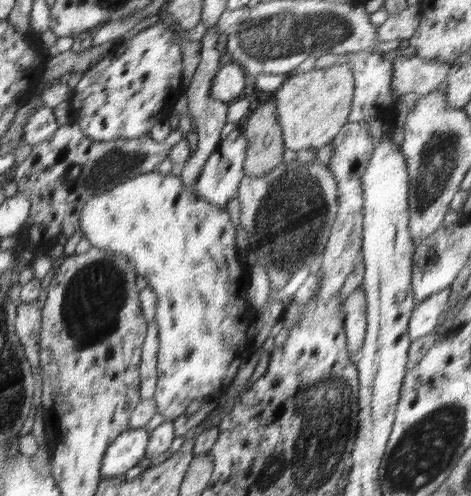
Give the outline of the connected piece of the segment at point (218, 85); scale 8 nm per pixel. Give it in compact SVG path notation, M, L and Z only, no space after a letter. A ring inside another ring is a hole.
M222 62L210 88L210 98L221 104L229 104L244 95L245 70L238 63Z

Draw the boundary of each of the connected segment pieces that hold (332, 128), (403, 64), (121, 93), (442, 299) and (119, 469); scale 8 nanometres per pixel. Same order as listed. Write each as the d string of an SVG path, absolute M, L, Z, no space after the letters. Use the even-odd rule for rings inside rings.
M348 63L288 75L274 94L285 149L297 152L310 148L320 149L331 143L347 124L354 90L353 72Z
M404 53L393 62L392 98L401 100L406 93L419 97L438 90L448 78L451 65L437 60L426 60L418 55Z
M162 23L140 31L129 40L117 42L114 49L96 64L90 65L73 90L72 106L78 108L77 127L91 142L136 138L172 116L178 99L185 94L182 87L182 51L172 31Z
M445 288L415 305L408 323L408 336L412 342L436 330L438 320L447 308L449 296L450 288Z
M145 427L119 434L106 449L101 464L101 478L121 480L127 470L136 466L145 456L149 433Z

